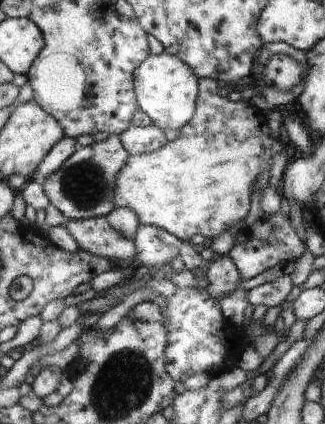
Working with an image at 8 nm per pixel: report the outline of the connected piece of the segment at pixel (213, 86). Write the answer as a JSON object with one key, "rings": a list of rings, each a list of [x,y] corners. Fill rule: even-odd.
{"rings":[[[201,78],[200,86],[196,116],[181,135],[153,153],[130,155],[117,182],[117,208],[131,208],[139,215],[143,226],[166,229],[184,241],[196,235],[214,239],[245,221],[252,212],[253,193],[259,175],[263,169],[269,170],[275,155],[287,147],[280,138],[273,137],[265,110],[257,108],[249,100],[231,101],[219,80]]]}

